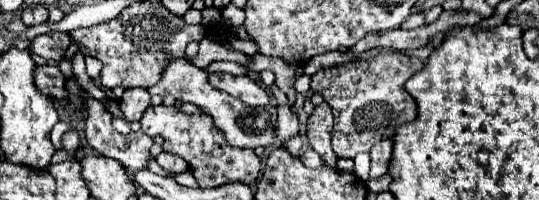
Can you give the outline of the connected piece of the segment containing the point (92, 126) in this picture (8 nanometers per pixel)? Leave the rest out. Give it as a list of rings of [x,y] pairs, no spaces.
[[[68,78],[66,80],[66,90],[78,98],[82,98],[84,102],[88,102],[88,118],[86,118],[86,140],[88,144],[98,152],[98,154],[104,154],[108,158],[114,158],[118,160],[126,170],[130,172],[136,172],[136,170],[142,170],[146,168],[146,162],[148,162],[148,156],[150,156],[150,146],[154,144],[150,136],[142,134],[142,132],[130,132],[128,136],[124,134],[118,134],[114,128],[112,128],[112,114],[104,108],[104,104],[96,106],[96,98],[92,98],[88,92],[84,92],[74,78]]]

